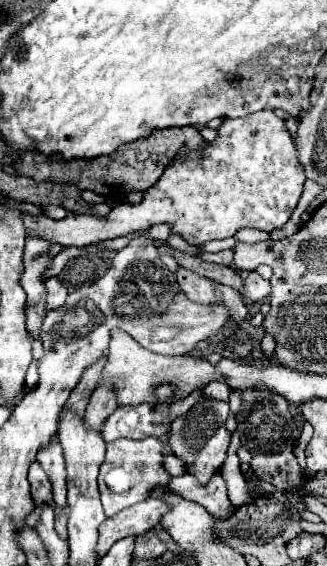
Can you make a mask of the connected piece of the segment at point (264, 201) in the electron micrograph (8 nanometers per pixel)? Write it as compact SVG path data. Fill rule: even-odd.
M265 109L239 119L223 119L217 129L217 139L203 149L181 149L159 181L143 193L143 201L137 205L121 203L111 209L107 219L95 215L67 215L61 221L53 221L45 215L25 215L25 227L27 233L49 237L63 247L81 247L137 233L155 223L169 223L171 233L179 233L191 245L199 245L233 237L243 227L263 231L281 227L297 207L303 183L305 175L285 121ZM271 175L273 181L269 181Z

